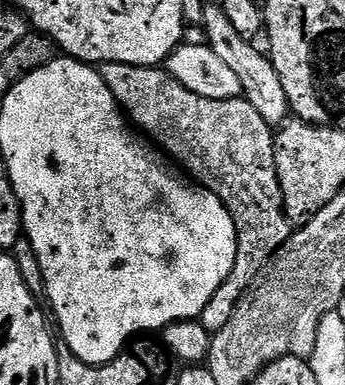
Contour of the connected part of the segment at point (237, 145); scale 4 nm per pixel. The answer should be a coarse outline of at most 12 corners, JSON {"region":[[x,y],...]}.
{"region":[[102,63],[132,126],[235,221],[216,333],[291,224],[274,128],[161,67]]}

